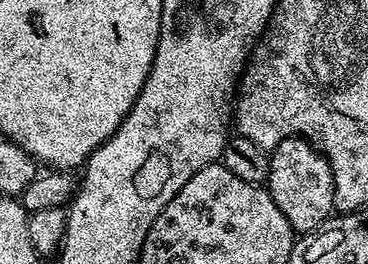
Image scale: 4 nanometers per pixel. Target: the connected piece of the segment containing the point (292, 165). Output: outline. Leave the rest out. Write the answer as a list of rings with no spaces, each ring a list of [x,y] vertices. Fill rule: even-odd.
[[[286,138],[270,151],[271,163],[269,164],[269,176],[266,180],[267,191],[273,196],[273,204],[281,208],[285,220],[289,220],[291,229],[296,235],[310,234],[319,229],[328,218],[332,217],[335,210],[335,185],[333,184],[333,172],[326,158],[304,138]]]

